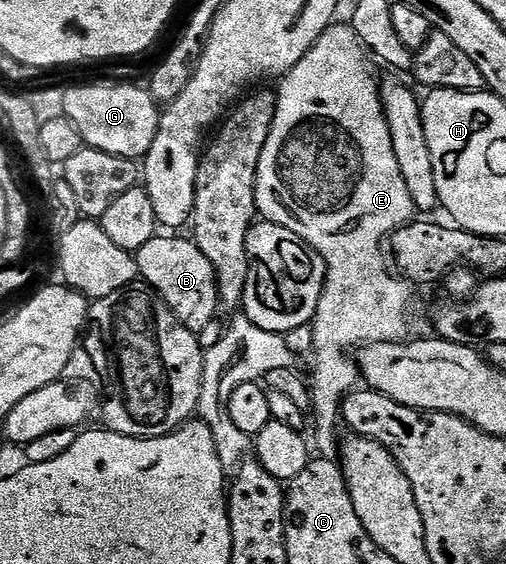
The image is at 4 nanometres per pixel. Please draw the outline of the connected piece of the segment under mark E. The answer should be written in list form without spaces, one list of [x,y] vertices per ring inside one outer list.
[[[300,65],[293,67],[287,72],[286,77],[278,82],[277,88],[277,115],[273,119],[273,127],[269,131],[269,139],[265,139],[265,151],[261,151],[261,159],[257,167],[257,213],[264,221],[271,221],[275,225],[285,227],[293,231],[302,241],[306,241],[312,249],[321,255],[321,259],[327,268],[327,278],[321,291],[321,299],[317,303],[313,328],[310,330],[311,341],[315,344],[315,370],[309,373],[311,387],[310,412],[315,413],[315,441],[313,437],[313,449],[322,460],[334,461],[341,453],[341,414],[343,401],[347,394],[352,392],[360,384],[361,374],[359,366],[354,360],[347,358],[347,352],[358,351],[365,345],[375,343],[393,343],[394,341],[406,341],[412,336],[411,324],[415,321],[415,293],[411,282],[404,281],[389,268],[388,258],[385,256],[385,239],[399,230],[402,225],[410,225],[416,216],[417,210],[413,199],[409,199],[409,191],[405,187],[405,178],[401,175],[401,166],[397,163],[397,155],[393,155],[393,139],[389,131],[387,116],[383,110],[383,98],[381,85],[377,80],[373,69],[363,69],[363,65]]]

